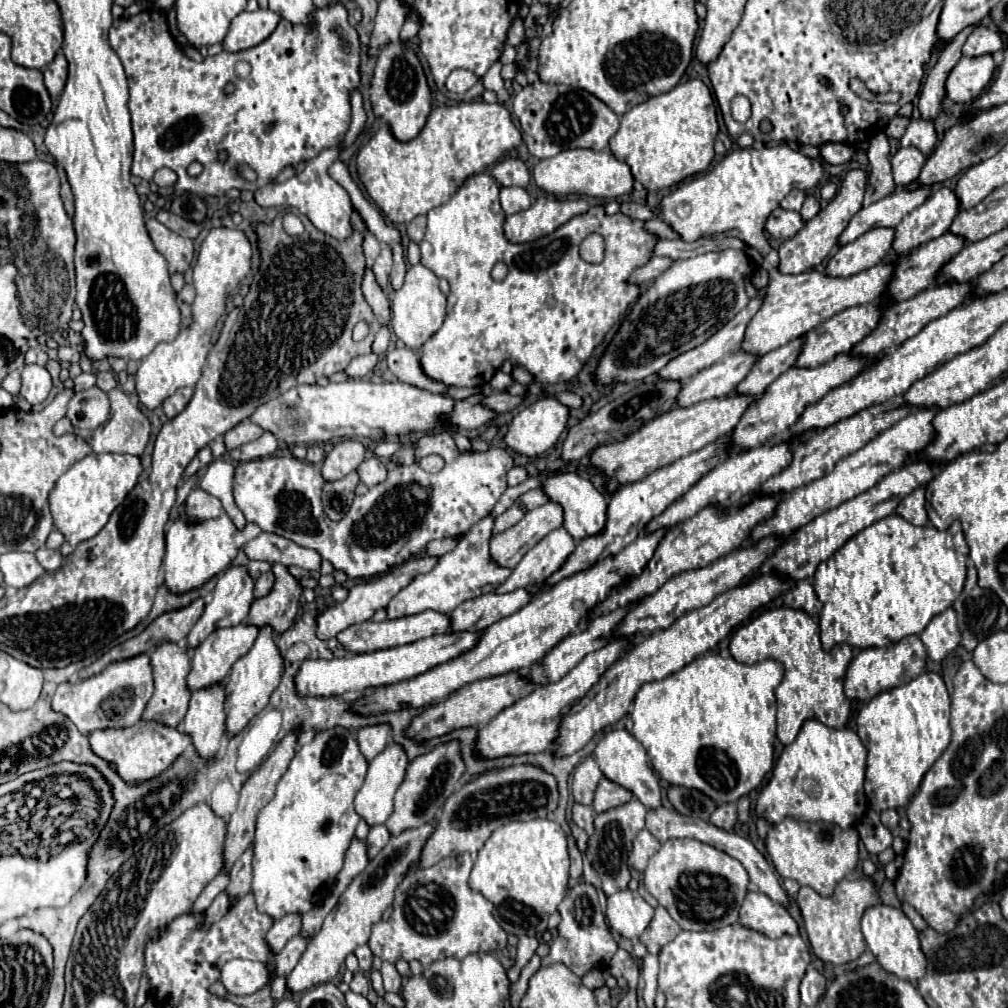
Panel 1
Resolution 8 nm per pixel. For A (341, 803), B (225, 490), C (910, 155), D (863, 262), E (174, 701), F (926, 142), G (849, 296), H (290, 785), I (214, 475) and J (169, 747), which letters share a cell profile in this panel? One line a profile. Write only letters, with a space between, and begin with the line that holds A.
A H
B I
C
D
E
F
G
J

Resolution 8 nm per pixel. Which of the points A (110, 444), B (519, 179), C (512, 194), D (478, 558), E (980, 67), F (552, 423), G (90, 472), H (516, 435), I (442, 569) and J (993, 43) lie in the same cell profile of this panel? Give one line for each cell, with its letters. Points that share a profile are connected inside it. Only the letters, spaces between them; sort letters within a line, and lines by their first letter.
A
B
C
D I
E
F H
G
J

